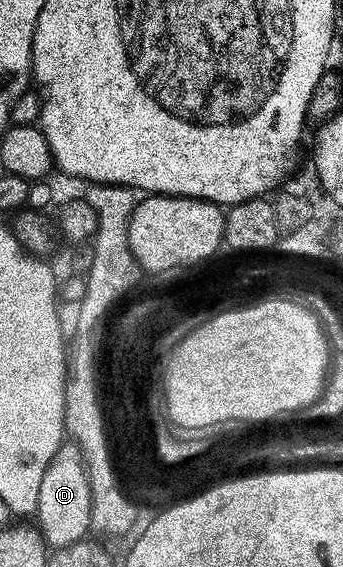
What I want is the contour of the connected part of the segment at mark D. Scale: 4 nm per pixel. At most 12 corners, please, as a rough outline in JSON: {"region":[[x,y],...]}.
{"region":[[78,445],[49,462],[34,510],[48,549],[88,539],[90,480]]}

